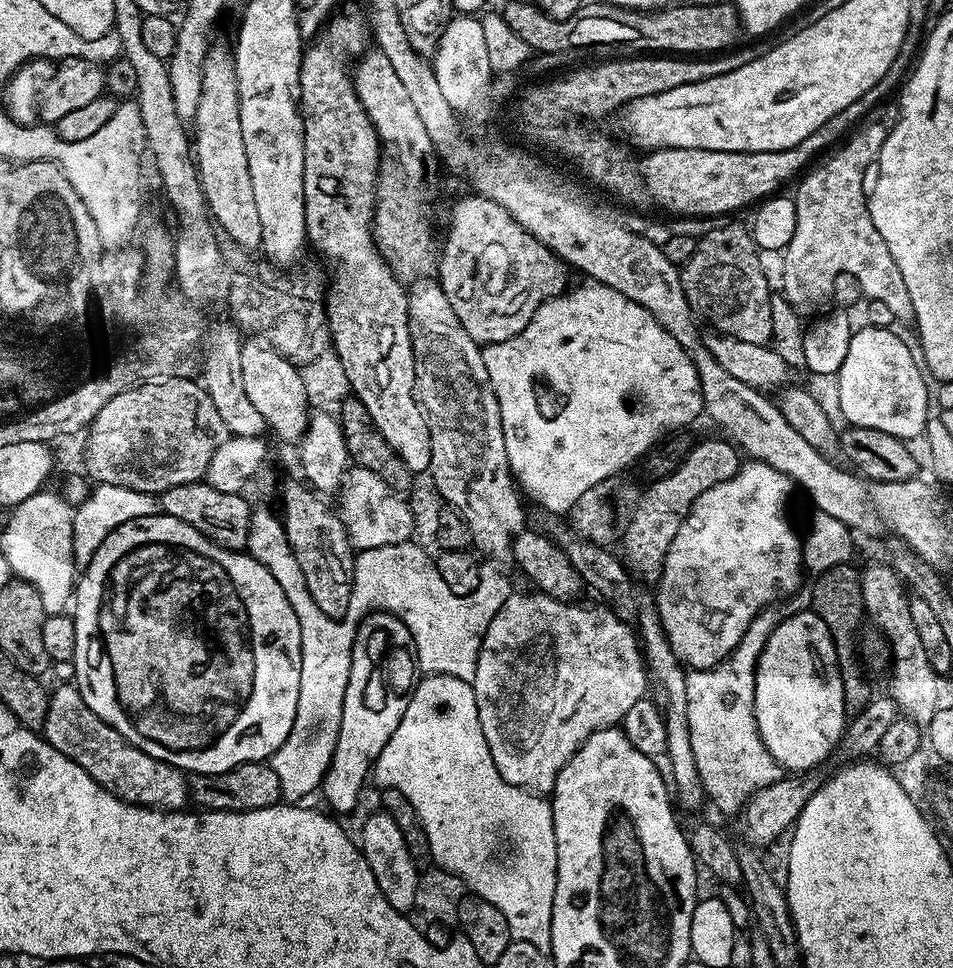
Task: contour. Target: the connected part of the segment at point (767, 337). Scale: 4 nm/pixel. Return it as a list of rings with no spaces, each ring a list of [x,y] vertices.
[[[740,224],[712,228],[697,239],[694,258],[683,265],[681,284],[697,317],[705,316],[715,331],[742,338],[742,342],[768,344],[772,338],[772,297],[768,276],[760,265],[762,253],[752,233]]]

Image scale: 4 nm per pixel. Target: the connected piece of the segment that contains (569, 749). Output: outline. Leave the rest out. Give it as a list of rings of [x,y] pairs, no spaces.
[[[539,590],[532,592],[513,591],[506,598],[506,602],[502,602],[498,614],[494,614],[494,618],[482,638],[474,687],[478,718],[481,719],[482,731],[486,736],[486,743],[493,756],[494,765],[497,766],[498,774],[514,786],[528,788],[531,792],[548,794],[556,785],[556,776],[562,770],[562,766],[566,766],[566,762],[570,762],[572,755],[578,751],[581,744],[586,742],[586,738],[590,738],[590,734],[603,728],[619,725],[624,719],[626,710],[630,710],[630,706],[634,706],[634,702],[645,699],[647,692],[644,691],[647,690],[648,684],[650,688],[650,673],[646,667],[641,641],[638,639],[633,625],[620,617],[611,607],[587,608],[584,604],[576,604],[580,602],[556,600],[553,596],[545,596]]]

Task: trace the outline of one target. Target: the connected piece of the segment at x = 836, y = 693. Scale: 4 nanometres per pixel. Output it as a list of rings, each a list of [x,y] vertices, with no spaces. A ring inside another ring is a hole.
[[[811,610],[789,614],[768,636],[766,646],[756,664],[754,682],[754,718],[758,734],[770,750],[770,754],[780,763],[781,769],[792,774],[808,774],[815,764],[827,758],[828,752],[837,751],[846,727],[844,707],[844,683],[840,677],[840,666],[836,663],[836,647],[826,630],[826,622]]]

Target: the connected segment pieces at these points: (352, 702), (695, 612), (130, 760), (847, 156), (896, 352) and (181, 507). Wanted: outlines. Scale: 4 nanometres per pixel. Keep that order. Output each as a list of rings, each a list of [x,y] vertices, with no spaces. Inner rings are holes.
[[[369,612],[356,628],[349,681],[346,682],[345,698],[342,702],[341,726],[337,734],[337,744],[333,748],[332,761],[322,783],[324,800],[333,813],[355,810],[356,803],[360,800],[360,791],[364,788],[364,779],[369,779],[373,764],[386,742],[390,741],[394,730],[398,729],[417,683],[418,649],[408,627],[389,612]]]
[[[749,459],[747,462],[741,463],[739,470],[730,478],[726,478],[726,482],[718,482],[718,486],[710,486],[710,490],[706,490],[706,494],[702,494],[698,498],[698,502],[694,502],[694,506],[690,510],[690,514],[682,522],[678,534],[674,534],[674,542],[670,544],[668,557],[664,563],[664,570],[660,574],[658,581],[660,589],[656,592],[654,603],[656,613],[660,616],[660,621],[662,622],[662,630],[670,642],[674,654],[680,659],[681,664],[689,669],[714,668],[717,664],[722,663],[732,653],[734,646],[738,646],[738,642],[742,642],[742,634],[746,634],[752,619],[762,609],[769,607],[775,601],[772,599],[779,592],[792,592],[799,586],[800,572],[802,573],[804,568],[804,550],[802,547],[802,536],[800,540],[800,532],[796,529],[796,524],[792,521],[791,514],[788,513],[788,507],[792,504],[792,490],[794,491],[793,480],[786,474],[780,473],[773,466],[763,464],[761,461]]]
[[[73,683],[62,684],[51,691],[42,736],[59,753],[77,762],[78,766],[86,770],[104,789],[110,790],[128,804],[179,811],[189,801],[190,784],[187,775],[172,764],[150,758],[128,740],[123,739],[113,727],[102,722],[86,706]]]
[[[868,122],[857,127],[831,155],[824,158],[829,158],[829,160],[821,159],[815,167],[805,171],[802,179],[795,185],[795,187],[797,186],[796,192],[794,191],[796,225],[794,226],[794,238],[790,238],[790,242],[782,253],[782,259],[784,259],[782,294],[790,302],[792,308],[802,316],[807,316],[807,314],[814,316],[825,311],[833,301],[835,279],[838,278],[838,274],[846,273],[854,274],[854,278],[858,278],[861,293],[868,300],[883,302],[890,310],[890,314],[894,314],[897,322],[915,321],[914,302],[910,302],[910,290],[906,290],[902,270],[898,270],[898,262],[894,262],[890,250],[886,247],[886,242],[882,242],[882,234],[878,234],[878,229],[874,227],[874,218],[870,218],[868,213],[864,175],[867,172],[869,175],[870,169],[879,161],[880,151],[887,137],[888,129],[880,124]]]
[[[863,325],[851,336],[846,356],[836,373],[838,406],[849,425],[876,429],[903,440],[927,429],[927,396],[930,386],[915,351],[892,328]]]
[[[201,482],[174,486],[162,493],[158,500],[158,508],[165,516],[178,518],[178,522],[186,522],[186,526],[194,526],[208,540],[220,544],[224,548],[244,550],[248,547],[248,535],[251,530],[253,505],[244,501],[245,497],[238,492],[223,492],[213,484]]]

